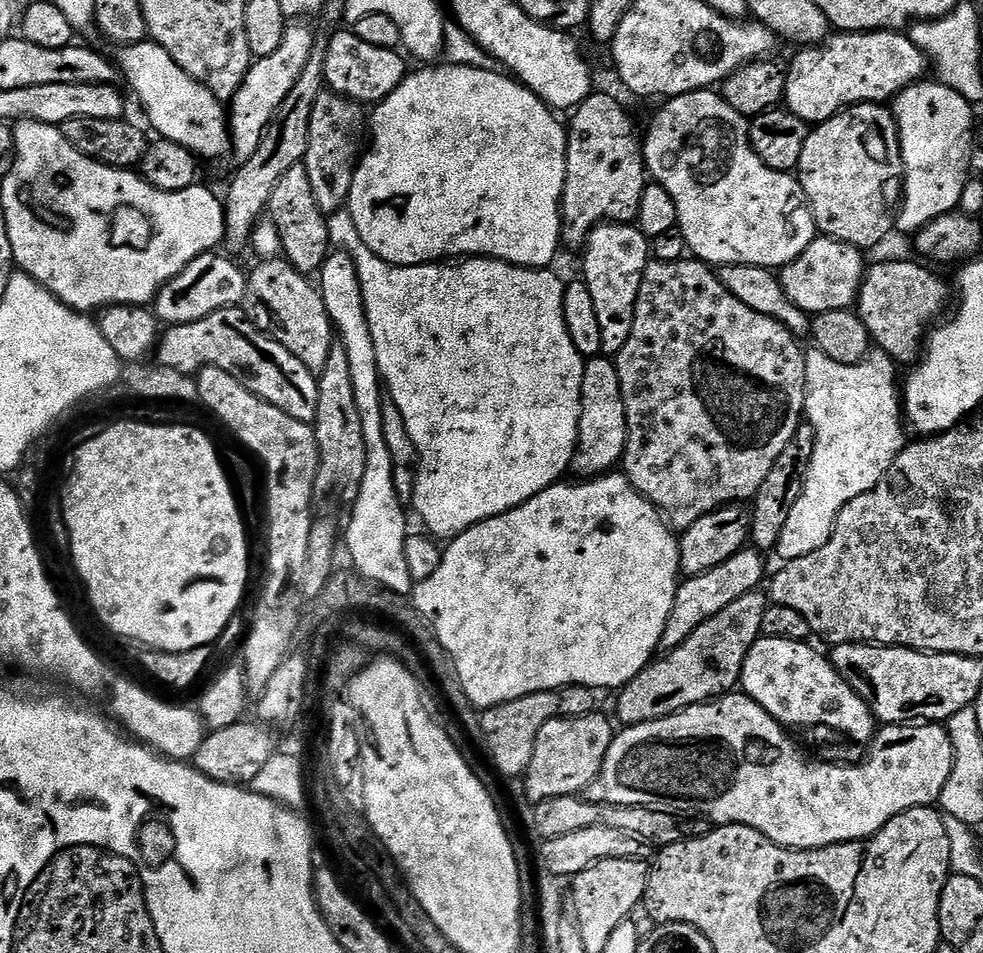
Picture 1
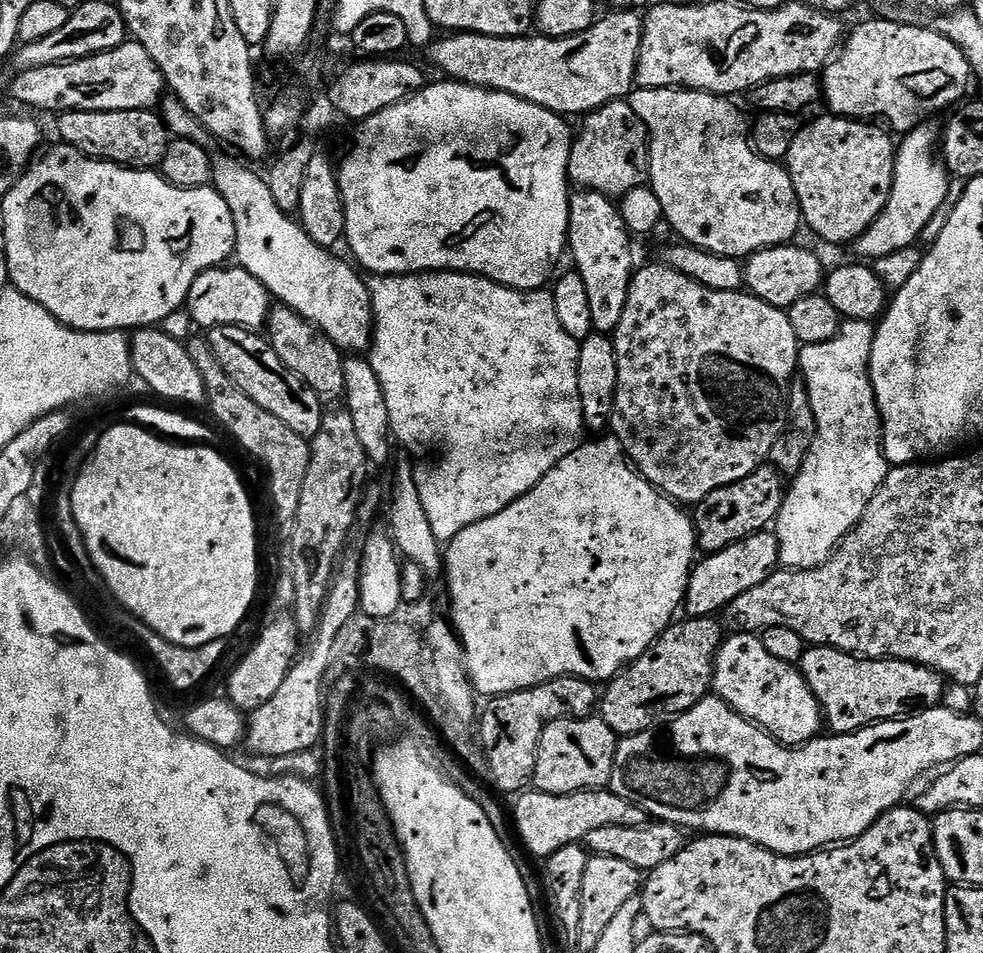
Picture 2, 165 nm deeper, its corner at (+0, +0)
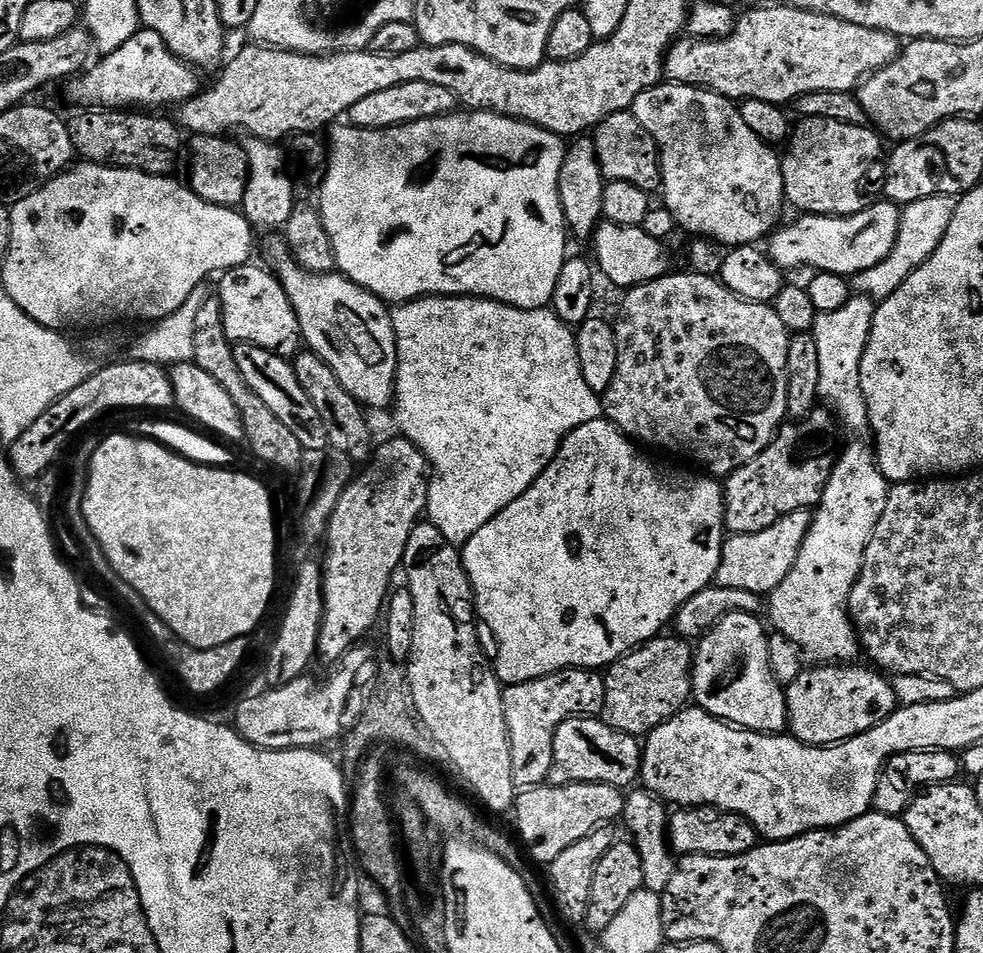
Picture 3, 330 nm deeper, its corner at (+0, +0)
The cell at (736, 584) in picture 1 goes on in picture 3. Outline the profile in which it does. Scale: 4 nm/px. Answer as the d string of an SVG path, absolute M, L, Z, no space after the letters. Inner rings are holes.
M799 508L786 514L766 530L741 536L729 535L724 542L722 558L718 562L715 583L730 590L746 590L759 597L772 593L775 588L782 586L782 582L786 582L786 574L794 570L798 550L802 550L802 542L806 542L812 518L813 513L809 509Z

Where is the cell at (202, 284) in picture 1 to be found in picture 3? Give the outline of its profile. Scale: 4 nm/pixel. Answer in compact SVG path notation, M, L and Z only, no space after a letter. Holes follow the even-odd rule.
M249 262L231 268L219 277L218 299L222 306L224 329L236 344L262 346L274 354L292 358L297 355L302 344L300 323L280 279L267 267L264 268L259 268L256 262Z

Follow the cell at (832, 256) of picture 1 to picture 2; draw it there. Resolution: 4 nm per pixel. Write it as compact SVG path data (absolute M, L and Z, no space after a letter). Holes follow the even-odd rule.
M789 242L779 248L763 248L761 252L747 257L742 268L742 280L747 291L762 302L785 310L802 298L817 295L826 280L826 267L810 249L796 246Z

